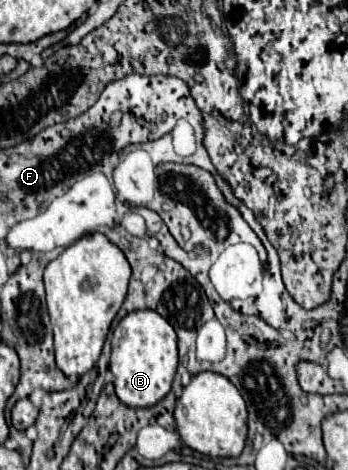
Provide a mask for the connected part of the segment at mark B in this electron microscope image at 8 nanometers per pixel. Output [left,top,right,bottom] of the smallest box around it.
[109,310,177,408]

